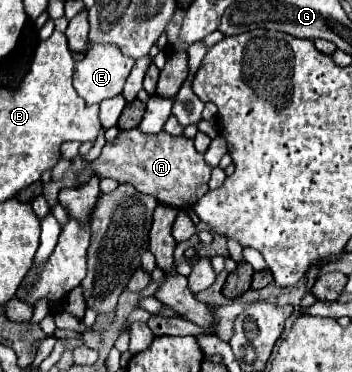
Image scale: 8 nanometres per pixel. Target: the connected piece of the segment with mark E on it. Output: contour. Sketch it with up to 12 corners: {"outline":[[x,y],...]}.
{"outline":[[91,44],[73,86],[87,106],[121,94],[135,60]]}

